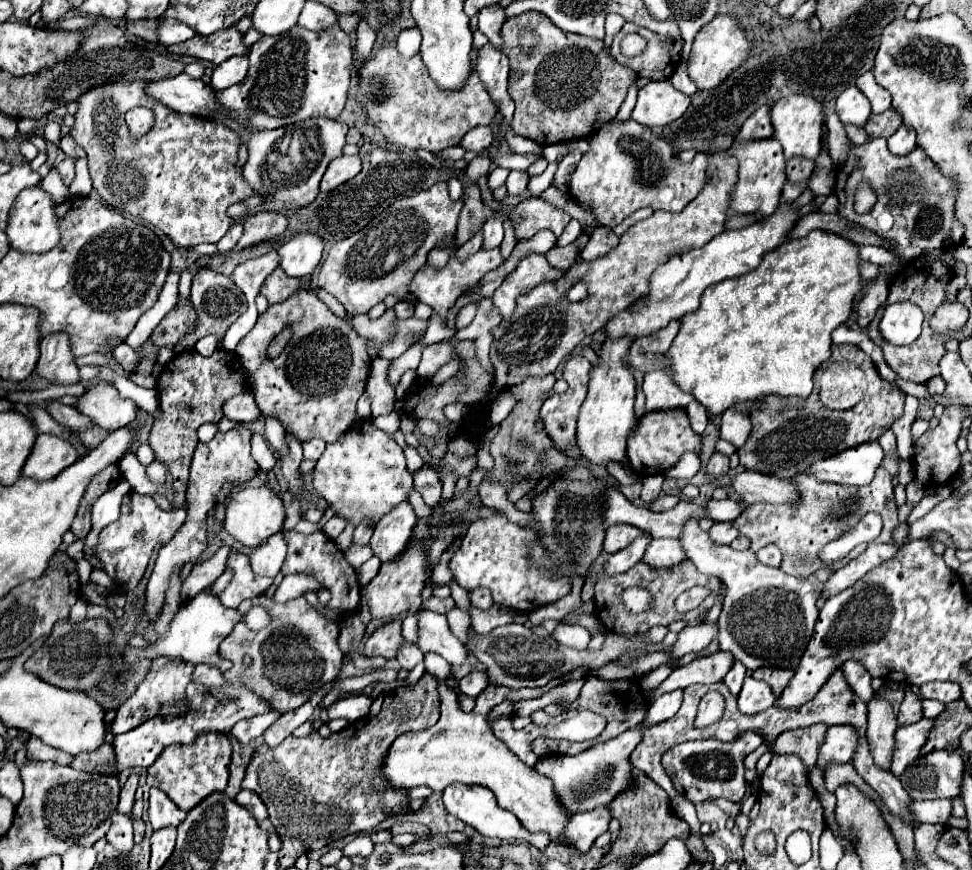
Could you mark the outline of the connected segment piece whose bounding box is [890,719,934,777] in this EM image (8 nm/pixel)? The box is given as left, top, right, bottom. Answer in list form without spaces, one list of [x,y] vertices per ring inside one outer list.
[[[920,719],[914,725],[898,727],[896,731],[896,749],[890,771],[900,777],[902,771],[914,763],[914,759],[920,755],[920,749],[926,743],[926,735],[930,735],[930,727],[934,725],[934,719]]]

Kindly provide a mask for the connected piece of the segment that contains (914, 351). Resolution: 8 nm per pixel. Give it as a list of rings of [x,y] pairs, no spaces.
[[[936,335],[936,339],[920,339],[906,347],[898,347],[888,343],[886,339],[872,339],[882,347],[886,363],[898,373],[898,377],[914,383],[926,383],[934,375],[940,373],[938,361],[944,355],[944,335]]]

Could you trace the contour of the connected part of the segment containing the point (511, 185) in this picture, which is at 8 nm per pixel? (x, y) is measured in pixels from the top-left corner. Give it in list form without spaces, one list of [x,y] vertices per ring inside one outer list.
[[[510,171],[508,181],[506,181],[508,195],[522,195],[526,191],[526,185],[528,185],[528,173],[526,171]]]

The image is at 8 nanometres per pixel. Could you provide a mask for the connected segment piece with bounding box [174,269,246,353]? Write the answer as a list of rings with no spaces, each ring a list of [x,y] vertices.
[[[202,269],[198,271],[198,275],[194,275],[192,279],[192,293],[190,293],[190,303],[196,311],[196,323],[194,323],[194,331],[190,331],[188,335],[184,335],[182,339],[178,339],[174,351],[182,353],[184,349],[194,349],[194,343],[206,335],[216,335],[220,341],[226,333],[226,329],[230,327],[230,323],[234,323],[240,313],[246,311],[246,297],[242,295],[242,291],[234,285],[234,281],[226,275],[220,275],[216,271],[210,269]]]

